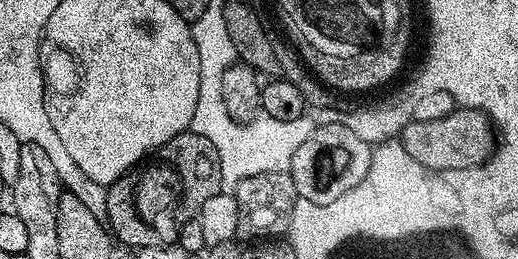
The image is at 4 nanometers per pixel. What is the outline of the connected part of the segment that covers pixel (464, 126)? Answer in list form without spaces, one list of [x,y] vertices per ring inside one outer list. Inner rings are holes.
[[[461,106],[444,118],[427,122],[413,119],[398,139],[416,162],[434,171],[476,168],[489,159],[496,146],[496,132],[486,114],[476,108]]]

